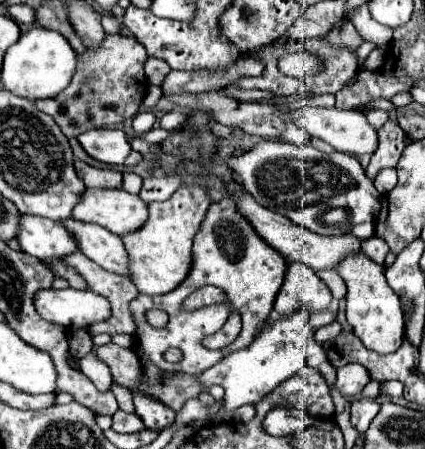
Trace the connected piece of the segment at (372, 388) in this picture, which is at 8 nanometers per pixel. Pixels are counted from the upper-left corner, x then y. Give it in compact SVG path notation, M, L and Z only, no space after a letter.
M371 380L363 389L363 391L361 392L361 394L354 396L354 397L350 397L347 398L347 401L352 403L353 400L357 401L359 399L362 398L376 398L378 397L380 394L379 392L379 382L375 381L375 380Z

